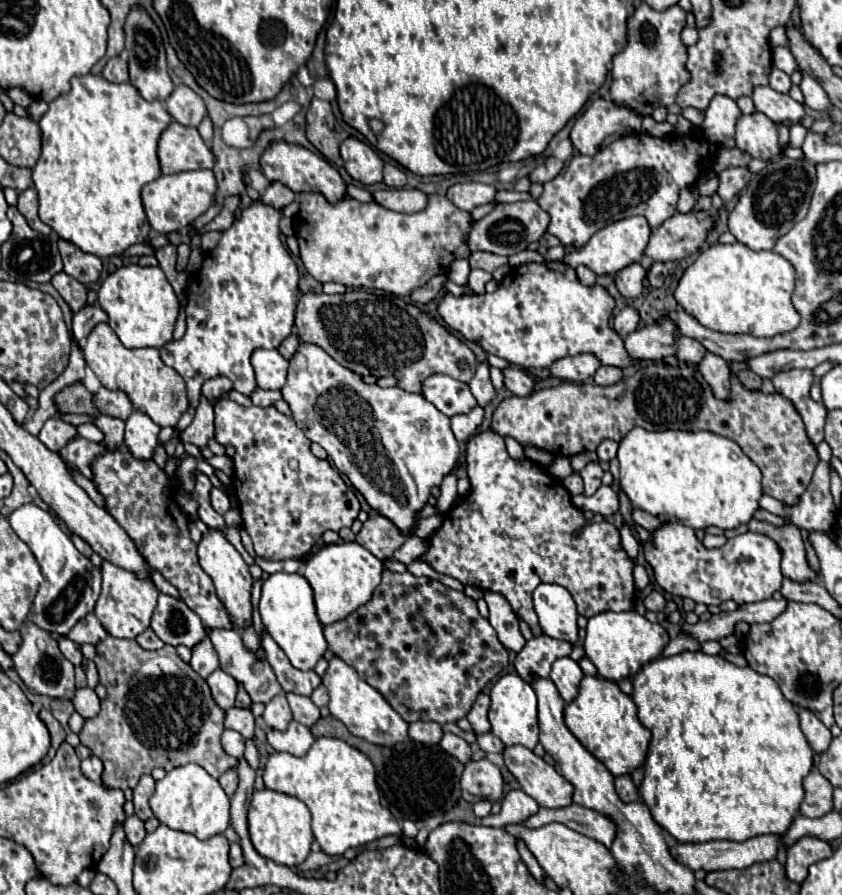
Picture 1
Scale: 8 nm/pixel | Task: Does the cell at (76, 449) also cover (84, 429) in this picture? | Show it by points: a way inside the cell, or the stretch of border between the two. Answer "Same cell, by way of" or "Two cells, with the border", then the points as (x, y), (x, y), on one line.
Two cells, with the border (78, 437), (86, 438), (87, 440), (91, 440), (91, 442), (98, 442), (104, 444)

